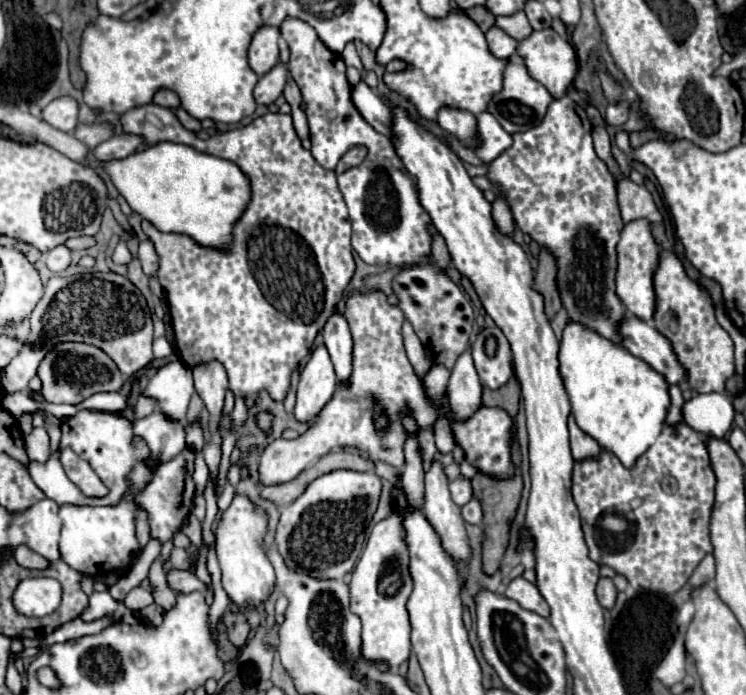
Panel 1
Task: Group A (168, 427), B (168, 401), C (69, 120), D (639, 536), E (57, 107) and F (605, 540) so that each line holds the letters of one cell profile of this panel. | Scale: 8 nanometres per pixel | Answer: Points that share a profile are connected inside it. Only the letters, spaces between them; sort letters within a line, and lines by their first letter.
A
B
C E
D F

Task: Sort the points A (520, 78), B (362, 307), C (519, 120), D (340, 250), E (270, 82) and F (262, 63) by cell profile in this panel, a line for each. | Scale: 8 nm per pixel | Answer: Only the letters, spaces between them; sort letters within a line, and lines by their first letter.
A C
B
D
E
F

